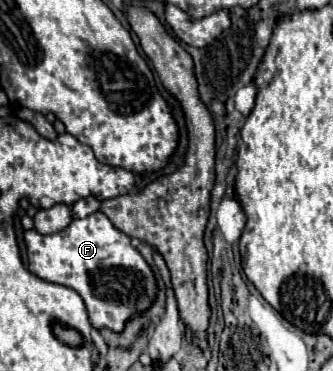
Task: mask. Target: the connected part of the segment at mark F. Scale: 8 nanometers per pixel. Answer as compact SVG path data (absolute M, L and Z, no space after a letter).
M96 211L84 219L74 219L66 229L40 235L36 229L24 233L28 249L28 269L40 279L74 289L86 303L90 323L96 329L122 333L126 323L146 313L158 295L156 277L146 259L132 245L130 237L118 231L112 221Z

